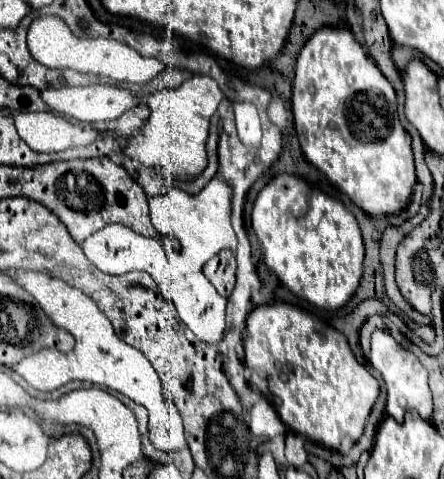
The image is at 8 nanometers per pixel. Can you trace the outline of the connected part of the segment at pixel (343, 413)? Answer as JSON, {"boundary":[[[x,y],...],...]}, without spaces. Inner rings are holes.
{"boundary":[[[271,303],[249,313],[243,345],[249,383],[275,407],[291,431],[329,449],[339,449],[347,437],[357,441],[363,435],[379,383],[357,363],[339,331],[295,305]]]}

